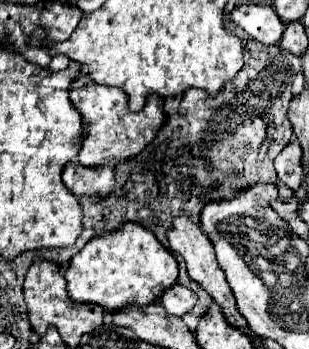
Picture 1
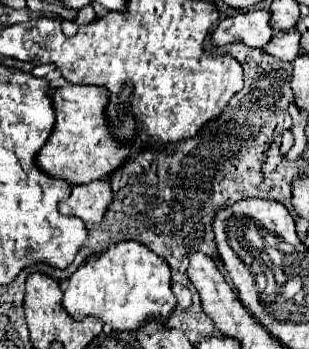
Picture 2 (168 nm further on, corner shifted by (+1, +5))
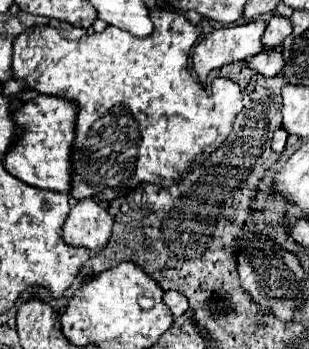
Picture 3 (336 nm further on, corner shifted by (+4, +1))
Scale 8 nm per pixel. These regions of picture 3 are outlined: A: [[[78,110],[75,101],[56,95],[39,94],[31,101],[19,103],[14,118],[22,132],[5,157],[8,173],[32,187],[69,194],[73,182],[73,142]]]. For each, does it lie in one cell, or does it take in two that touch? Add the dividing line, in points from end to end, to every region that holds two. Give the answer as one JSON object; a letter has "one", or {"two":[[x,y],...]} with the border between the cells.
{"A":"one"}

